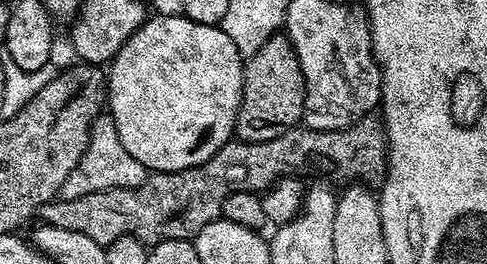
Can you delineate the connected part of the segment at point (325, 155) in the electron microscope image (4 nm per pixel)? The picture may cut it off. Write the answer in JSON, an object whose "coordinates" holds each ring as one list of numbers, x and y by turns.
{"coordinates":[[368,115,362,117,357,123,353,123,344,129,309,129,306,127,296,127,289,129,283,134,278,135,275,139,269,139,268,142,245,142,238,139,226,141,218,151,212,155,205,163,201,163,197,167,189,167,180,173,151,173,144,185,138,185,136,189,106,189,105,191,97,191,93,195,81,195,81,199,56,199,49,202,39,210,37,217,42,224,52,225,53,227,61,227,62,230,79,231,84,235,89,235,95,239,97,243,107,246,113,243,115,239,121,239,121,235,133,235,138,241,142,241,144,245,150,247,168,241,169,239,177,239,178,241,191,241,201,231,201,227,205,227,210,221,220,220,223,212,223,204,229,195,233,195,237,191,244,189,250,193,262,194,271,188,280,177,294,177,307,173,320,173,320,178,326,179,328,182,343,181,342,183,363,182,371,187,382,186,383,180,387,178,387,129,383,126,382,116]]}

